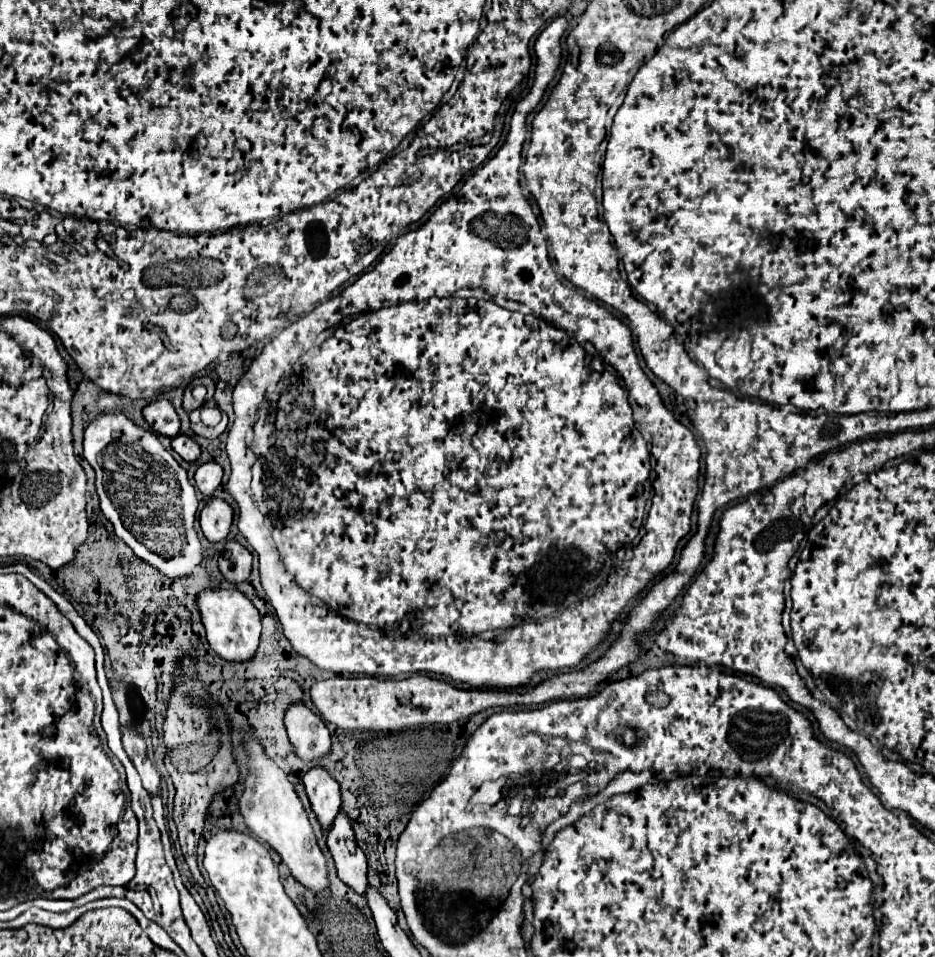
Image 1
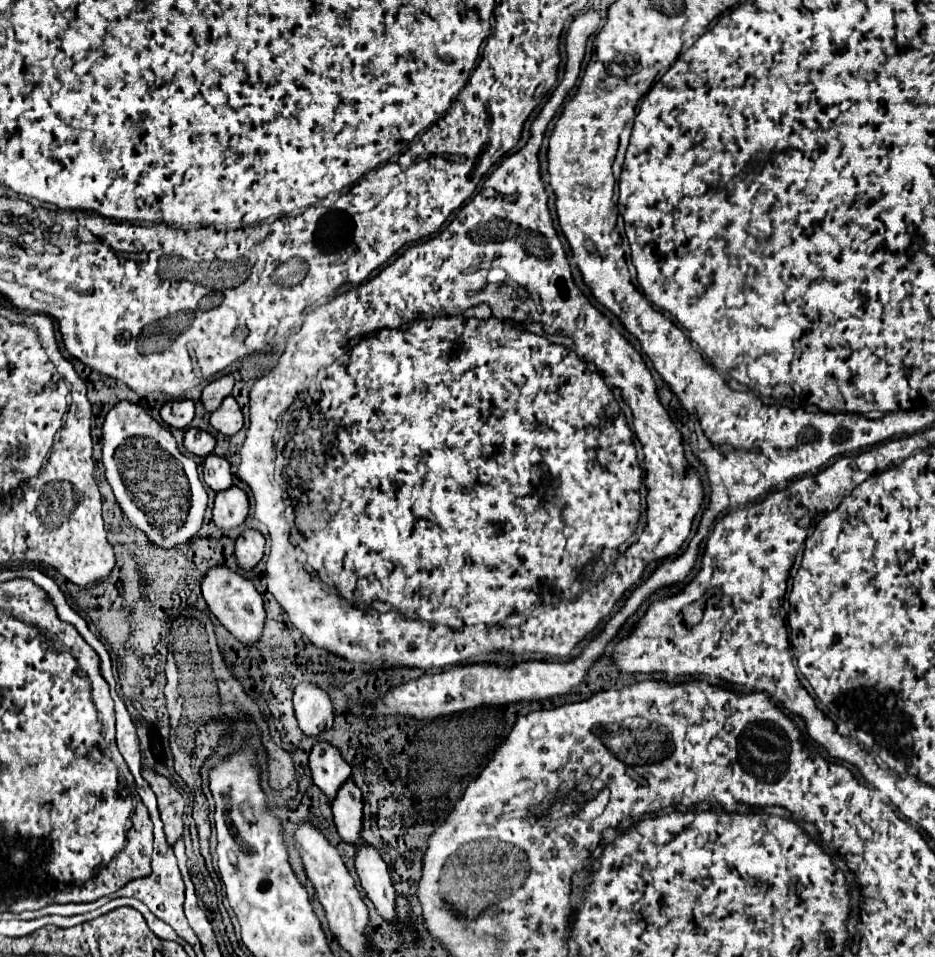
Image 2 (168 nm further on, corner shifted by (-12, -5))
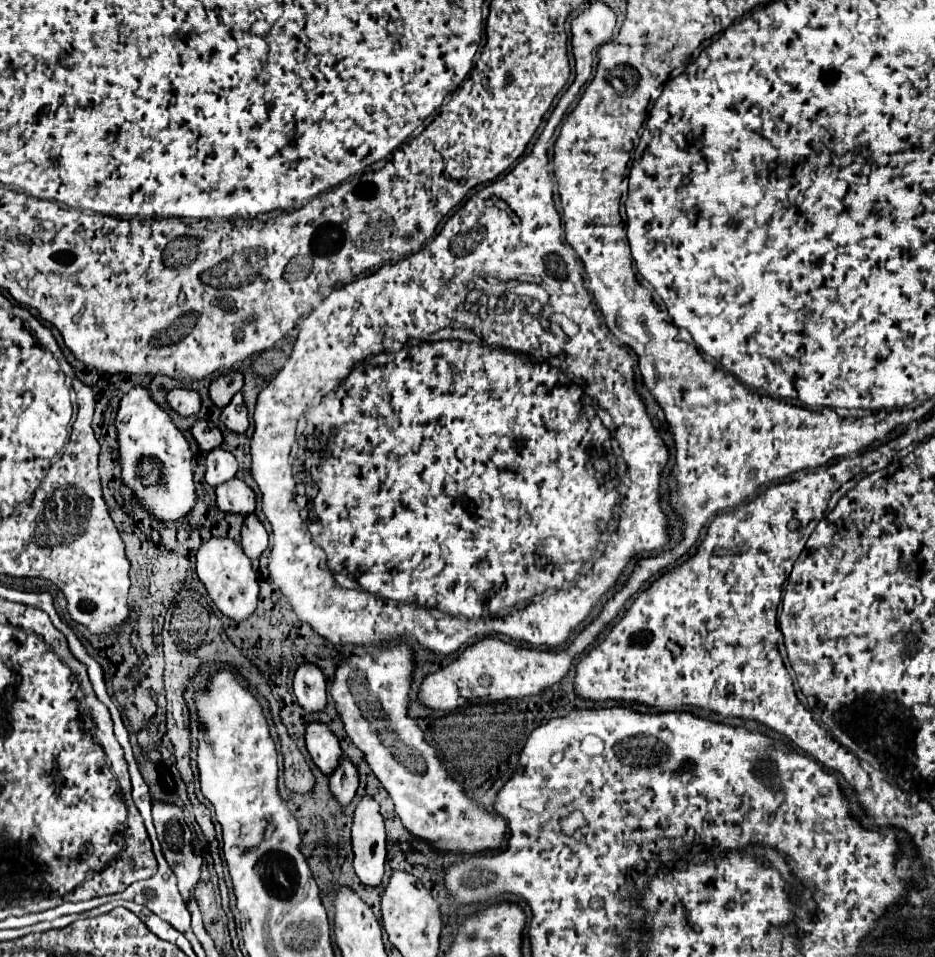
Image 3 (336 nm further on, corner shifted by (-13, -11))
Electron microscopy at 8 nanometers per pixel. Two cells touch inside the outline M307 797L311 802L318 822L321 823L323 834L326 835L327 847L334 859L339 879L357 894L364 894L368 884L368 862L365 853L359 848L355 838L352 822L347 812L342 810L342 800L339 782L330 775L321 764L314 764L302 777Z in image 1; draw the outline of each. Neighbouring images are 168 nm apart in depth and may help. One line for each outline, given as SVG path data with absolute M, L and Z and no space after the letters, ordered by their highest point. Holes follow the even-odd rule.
M314 764L302 777L307 797L311 802L323 834L328 833L333 819L342 808L339 782L321 764Z
M339 810L326 839L339 879L357 894L364 894L369 885L367 857L359 848L346 811Z

